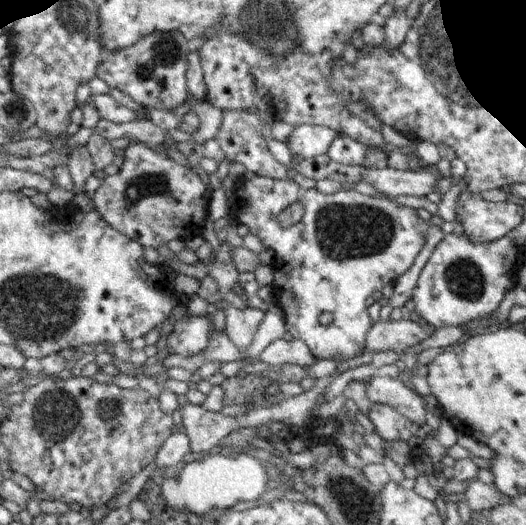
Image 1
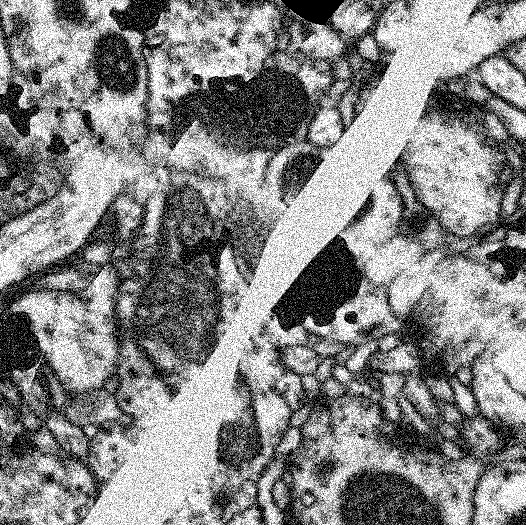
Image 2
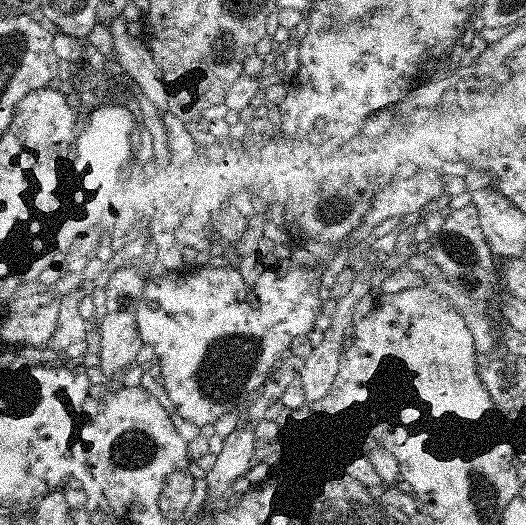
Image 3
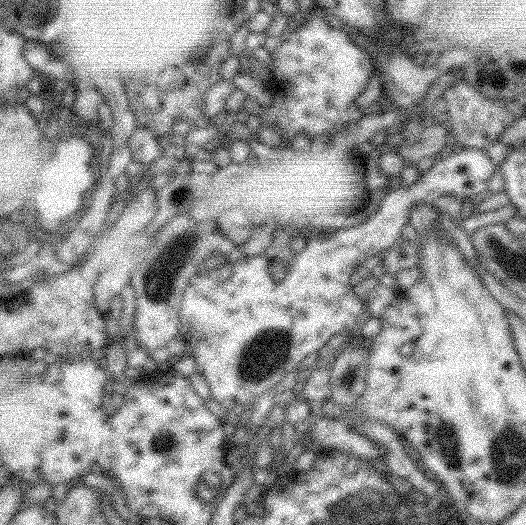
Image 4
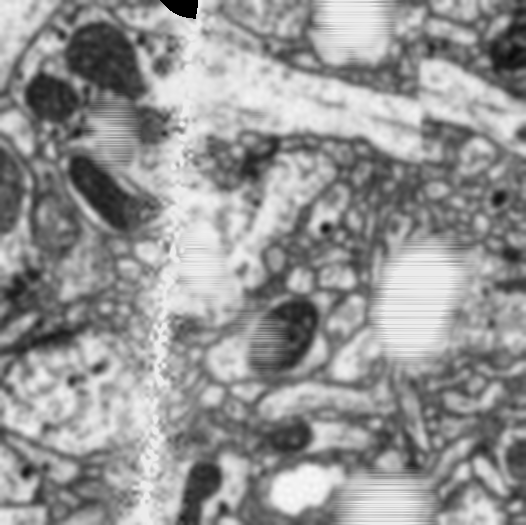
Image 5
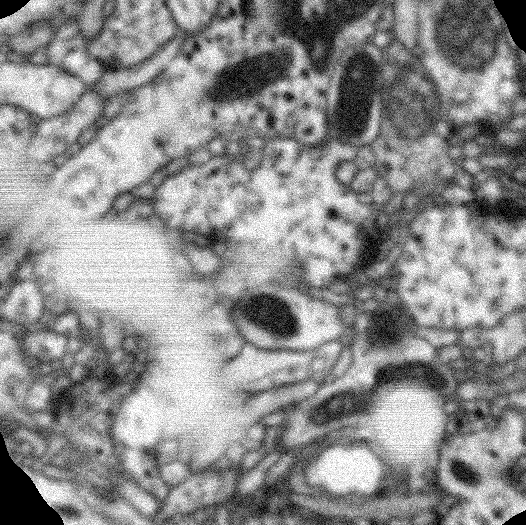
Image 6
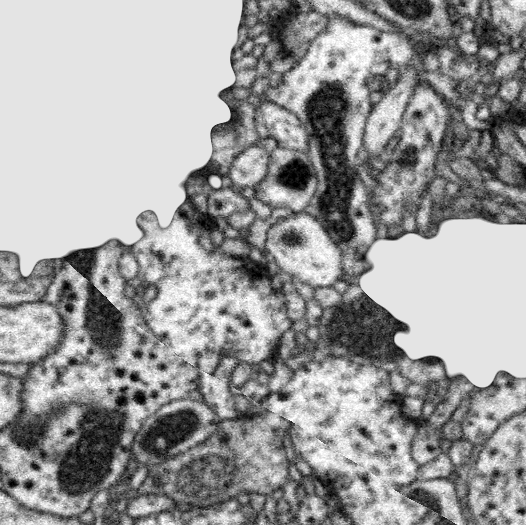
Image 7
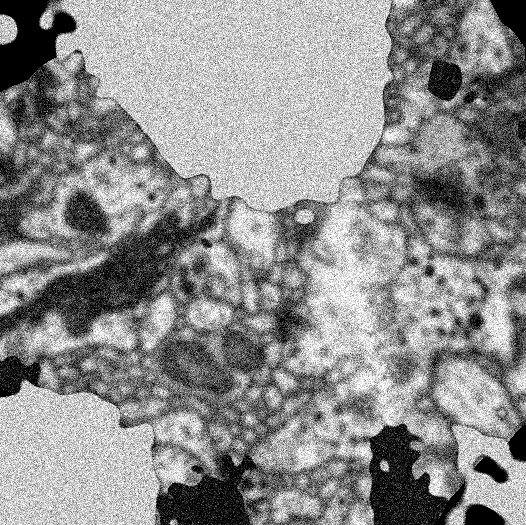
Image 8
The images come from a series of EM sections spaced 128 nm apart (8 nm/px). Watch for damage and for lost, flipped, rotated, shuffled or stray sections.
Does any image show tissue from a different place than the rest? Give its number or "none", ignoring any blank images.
2

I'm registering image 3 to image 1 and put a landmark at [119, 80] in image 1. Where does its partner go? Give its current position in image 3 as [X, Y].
[457, 217]

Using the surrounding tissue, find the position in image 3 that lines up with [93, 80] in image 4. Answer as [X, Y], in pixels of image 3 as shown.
[123, 71]

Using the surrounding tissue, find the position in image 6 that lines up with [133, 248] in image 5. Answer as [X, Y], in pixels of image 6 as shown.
[356, 158]

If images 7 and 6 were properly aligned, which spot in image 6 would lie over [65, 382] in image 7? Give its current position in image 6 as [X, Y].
[262, 22]

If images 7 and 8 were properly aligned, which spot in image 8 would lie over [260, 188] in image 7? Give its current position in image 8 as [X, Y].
[226, 291]

